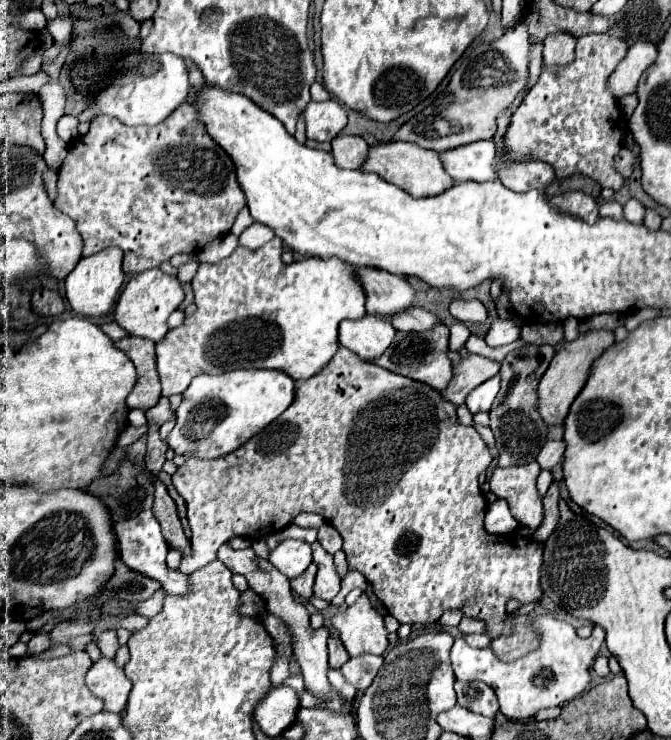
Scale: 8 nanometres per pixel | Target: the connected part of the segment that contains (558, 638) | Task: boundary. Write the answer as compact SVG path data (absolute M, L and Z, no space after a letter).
M553 614L533 616L531 630L535 630L539 636L539 646L513 662L499 660L491 648L471 648L465 638L457 638L451 648L455 678L461 682L481 680L489 684L499 698L501 714L509 720L527 720L543 708L563 706L583 694L591 680L589 668L601 644L605 642L605 630L601 626L595 626L593 634L583 640L577 636L577 630L569 622Z

